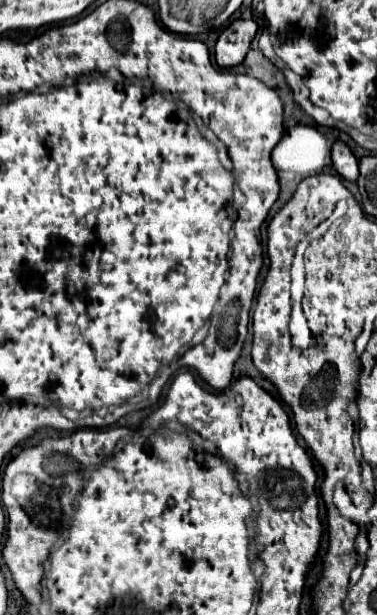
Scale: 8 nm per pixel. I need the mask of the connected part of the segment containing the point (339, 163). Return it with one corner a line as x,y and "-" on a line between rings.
340,141
334,143
334,147
332,147
332,163
334,163
334,169
338,171
338,175
344,177
346,181
358,179
358,161
352,155
352,151

